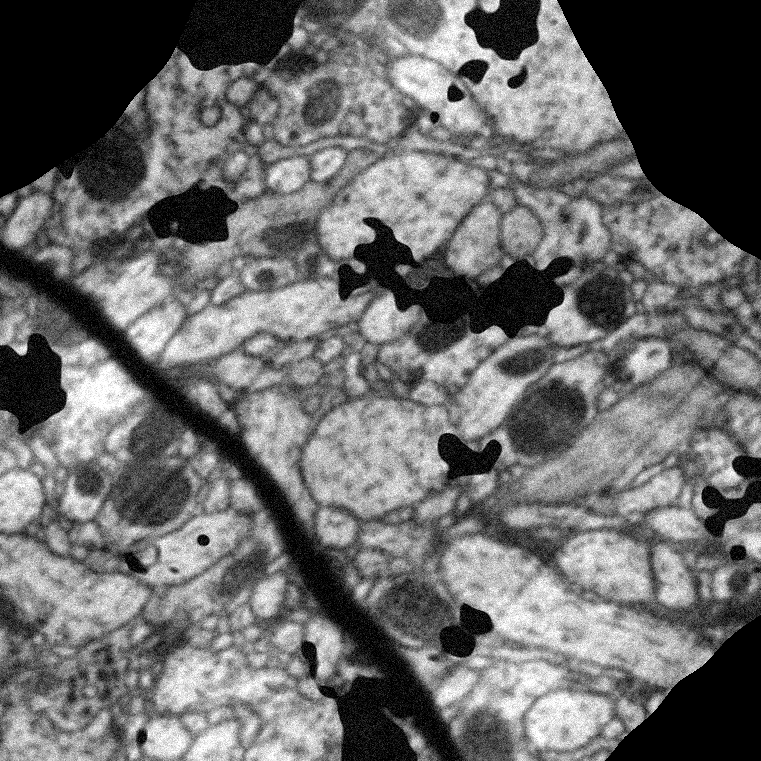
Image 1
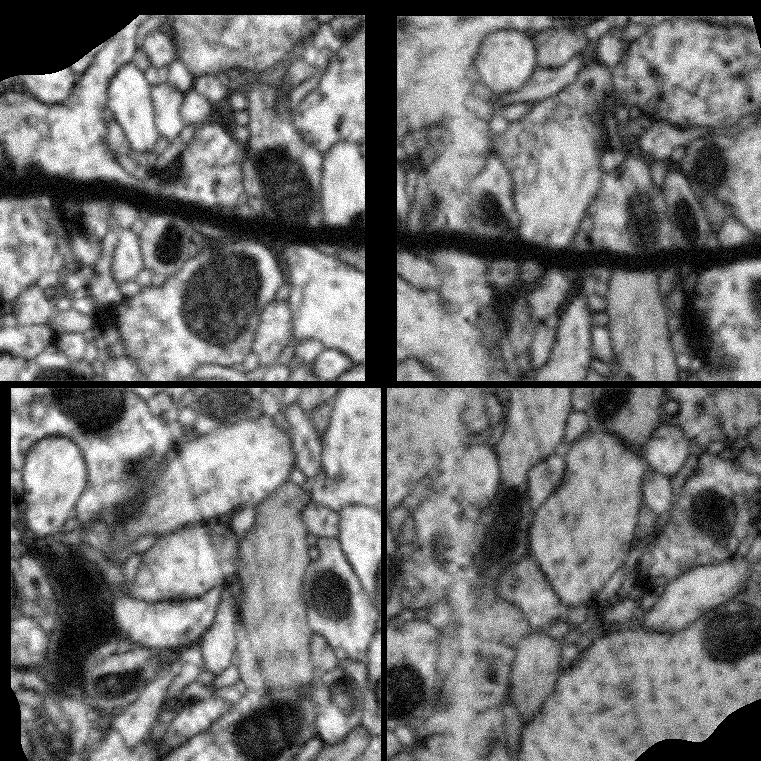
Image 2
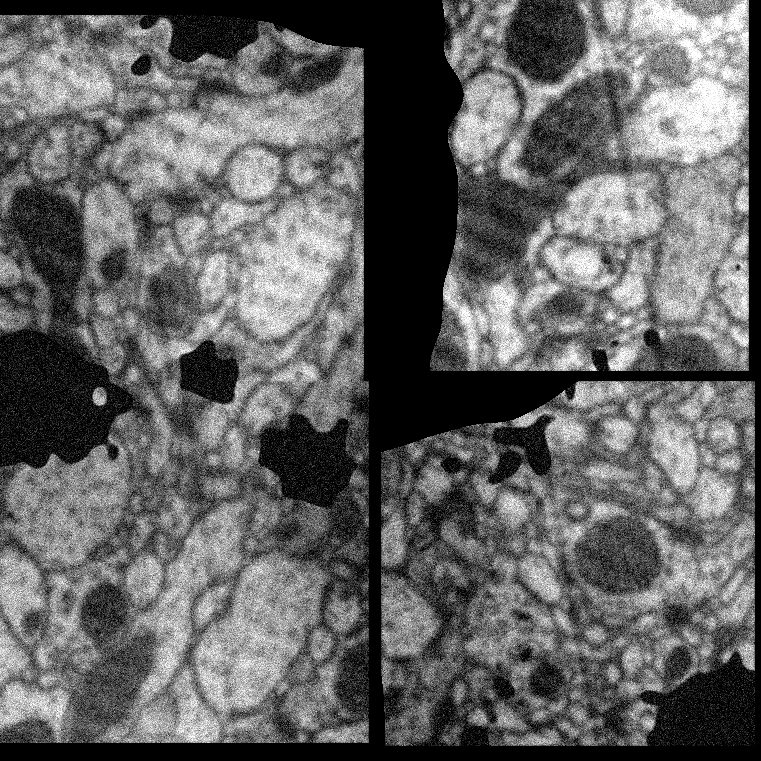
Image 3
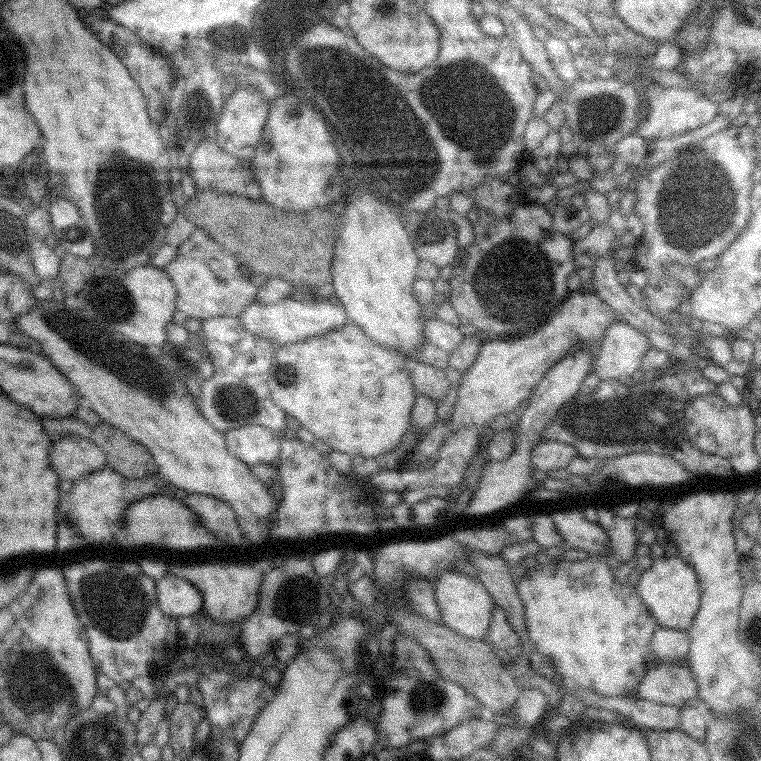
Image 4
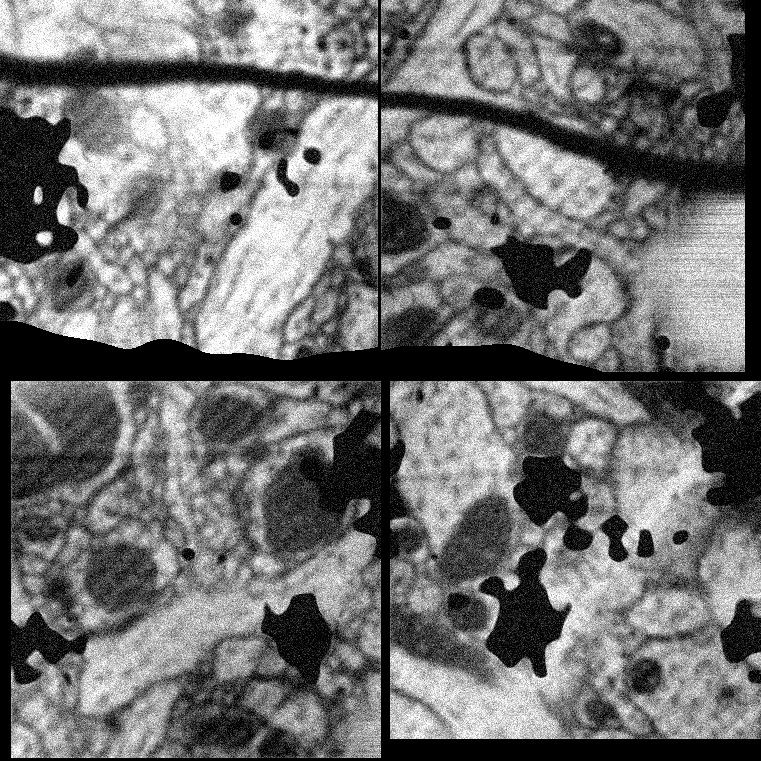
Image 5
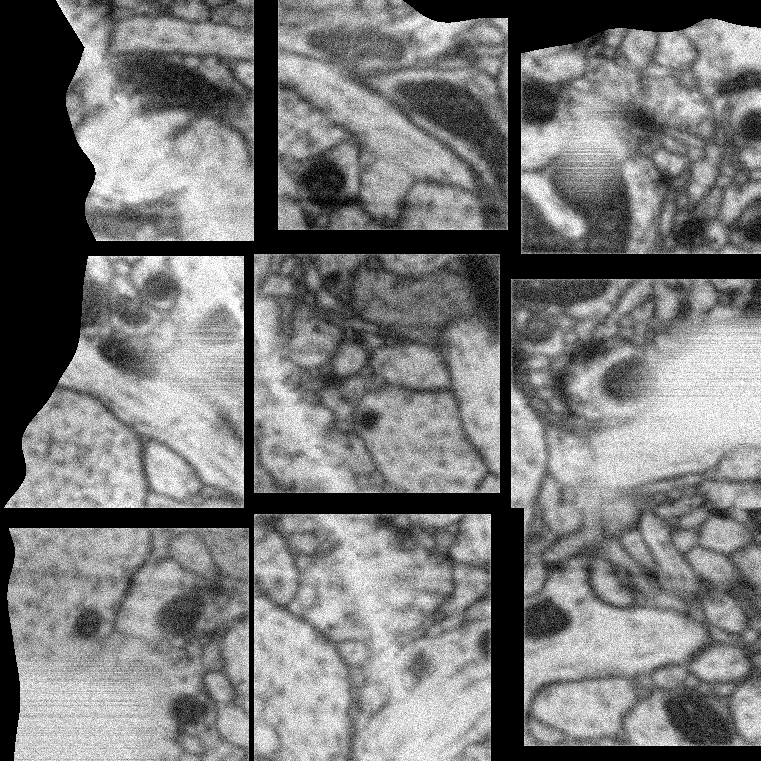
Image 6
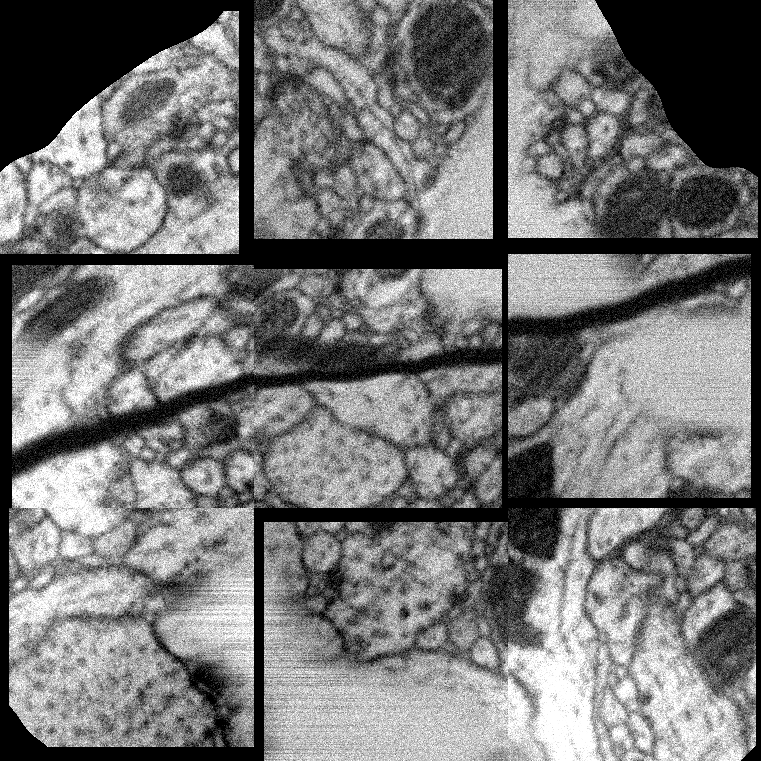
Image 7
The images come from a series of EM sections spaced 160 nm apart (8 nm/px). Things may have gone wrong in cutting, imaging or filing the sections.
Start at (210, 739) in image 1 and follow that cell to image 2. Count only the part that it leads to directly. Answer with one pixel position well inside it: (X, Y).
(129, 96)

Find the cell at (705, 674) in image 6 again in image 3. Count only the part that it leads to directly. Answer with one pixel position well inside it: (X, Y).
(213, 284)

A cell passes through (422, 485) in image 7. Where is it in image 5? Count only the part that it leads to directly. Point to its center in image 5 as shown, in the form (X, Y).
(22, 748)

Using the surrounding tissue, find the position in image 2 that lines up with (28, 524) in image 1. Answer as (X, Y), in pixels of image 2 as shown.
(470, 65)

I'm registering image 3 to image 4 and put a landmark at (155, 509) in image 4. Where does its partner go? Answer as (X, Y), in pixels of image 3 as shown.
(214, 668)

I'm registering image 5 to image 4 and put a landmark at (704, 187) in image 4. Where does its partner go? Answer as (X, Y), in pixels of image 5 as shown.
(307, 492)

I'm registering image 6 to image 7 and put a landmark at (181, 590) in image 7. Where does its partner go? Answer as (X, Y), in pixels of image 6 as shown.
(204, 453)

